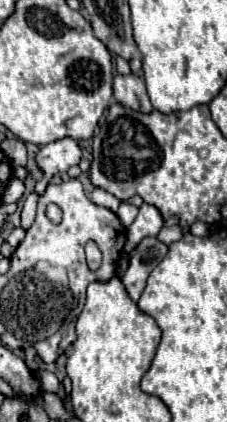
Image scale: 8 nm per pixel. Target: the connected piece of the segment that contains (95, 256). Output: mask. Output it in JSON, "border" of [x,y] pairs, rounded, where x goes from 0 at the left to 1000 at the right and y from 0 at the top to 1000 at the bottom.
{"border":[[[392,571],[374,583],[374,597],[388,630],[396,637],[423,640],[449,618],[449,602],[432,583],[414,573]]]}

